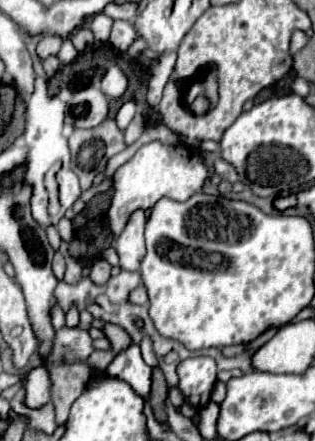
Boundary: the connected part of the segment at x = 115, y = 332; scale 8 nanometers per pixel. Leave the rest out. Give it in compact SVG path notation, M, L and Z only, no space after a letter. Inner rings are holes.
M105 323L105 325L103 325L103 333L105 333L105 337L111 341L111 345L113 345L113 351L115 351L115 353L123 351L123 349L131 343L131 337L129 337L129 335L119 327L119 325Z

